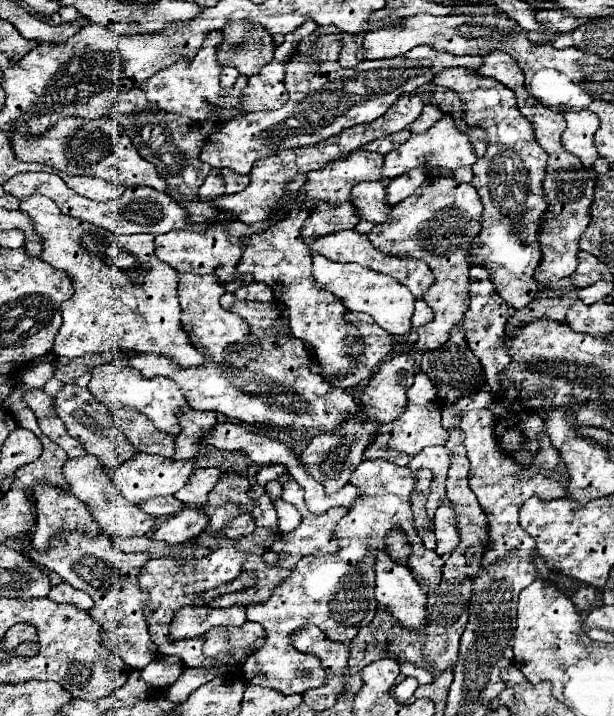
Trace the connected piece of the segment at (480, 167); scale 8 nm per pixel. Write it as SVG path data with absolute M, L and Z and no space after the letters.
M458 67L458 69L440 71L438 75L434 75L432 83L444 85L444 87L456 91L460 95L462 103L464 103L462 105L464 123L468 127L484 127L486 133L488 133L486 155L472 165L472 171L474 171L472 185L478 189L484 211L482 211L482 219L480 219L482 229L468 249L469 262L471 266L482 265L482 267L486 267L490 271L490 281L494 283L496 293L512 309L522 309L534 297L538 297L538 293L536 293L538 285L532 279L532 275L534 275L534 269L538 267L538 263L542 259L542 251L540 251L540 245L538 245L538 233L540 233L540 217L546 211L546 203L544 203L544 193L542 193L540 183L544 179L544 167L546 167L548 155L538 145L538 141L534 139L534 131L532 131L532 125L528 123L528 119L522 117L522 113L518 111L514 91L510 91L508 87L498 83L496 79L484 79L484 77L474 75L470 69Z

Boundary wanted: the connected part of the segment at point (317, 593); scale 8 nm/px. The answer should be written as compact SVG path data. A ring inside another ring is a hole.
M366 459L356 467L352 475L352 485L360 489L360 497L358 503L354 503L352 507L358 505L364 509L364 523L350 523L348 511L348 515L342 517L334 529L334 539L338 539L336 553L300 559L290 571L290 575L280 581L280 585L272 591L270 599L246 607L248 621L260 623L268 633L266 645L252 657L248 657L242 667L244 679L248 683L260 687L274 687L284 695L294 695L304 693L310 687L318 687L326 681L325 671L317 657L292 651L288 643L290 633L300 629L302 625L314 623L328 635L328 639L336 643L348 643L356 637L360 627L366 627L374 619L374 613L378 609L378 603L374 601L374 563L376 553L386 551L386 535L392 529L400 529L406 535L406 541L410 545L408 569L414 573L416 583L424 591L434 591L440 585L444 559L434 551L424 549L420 537L414 531L412 509L408 501L414 483L416 479L412 475L412 469L400 467L384 459Z

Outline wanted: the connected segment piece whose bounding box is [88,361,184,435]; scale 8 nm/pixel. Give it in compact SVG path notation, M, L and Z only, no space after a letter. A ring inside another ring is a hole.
M116 361L98 365L92 369L92 379L88 383L88 391L94 395L94 399L108 409L136 409L142 411L160 431L168 431L172 435L180 433L178 415L176 411L184 407L184 395L180 393L178 385L168 377L152 377L146 379L140 371L134 367L124 367Z

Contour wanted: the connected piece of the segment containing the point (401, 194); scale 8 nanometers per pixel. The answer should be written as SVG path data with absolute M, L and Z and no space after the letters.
M412 169L410 173L392 179L386 187L386 203L392 207L392 205L400 203L402 199L410 197L414 193L414 189L424 183L424 179L426 179L426 171L422 171L422 169Z

